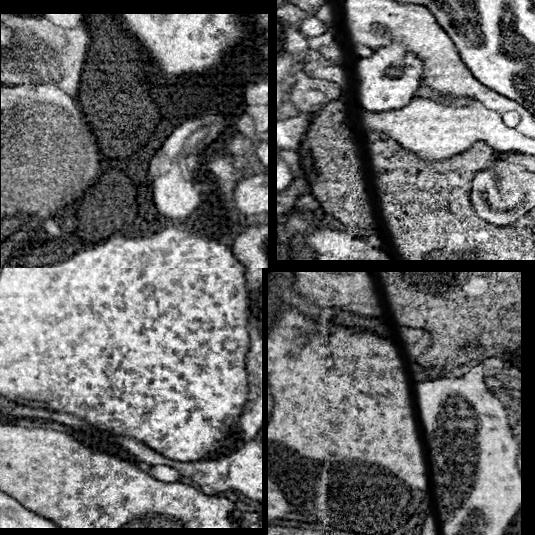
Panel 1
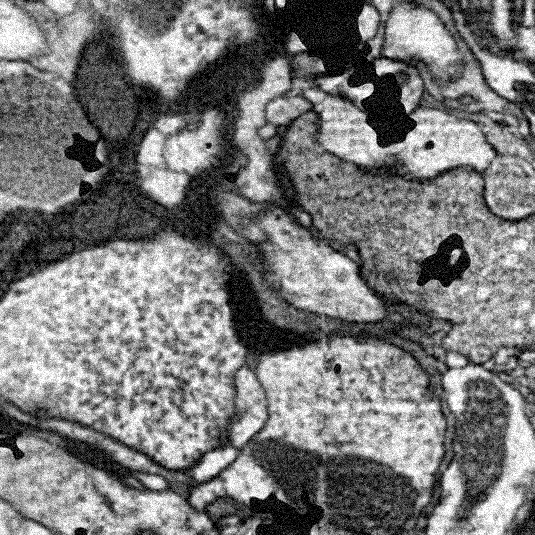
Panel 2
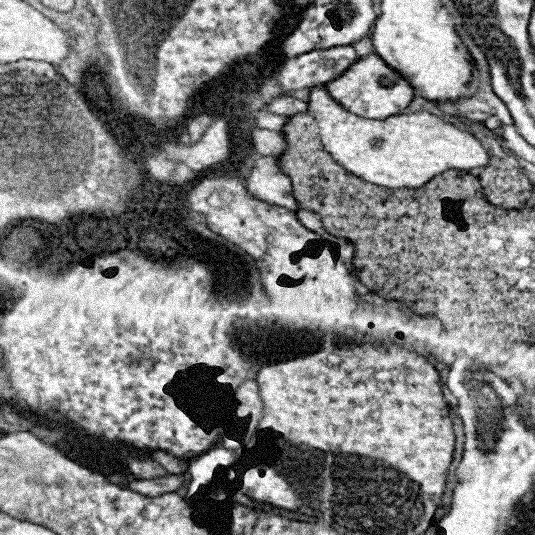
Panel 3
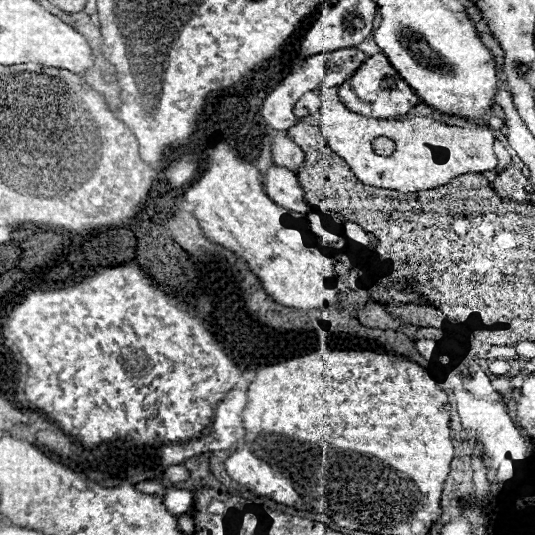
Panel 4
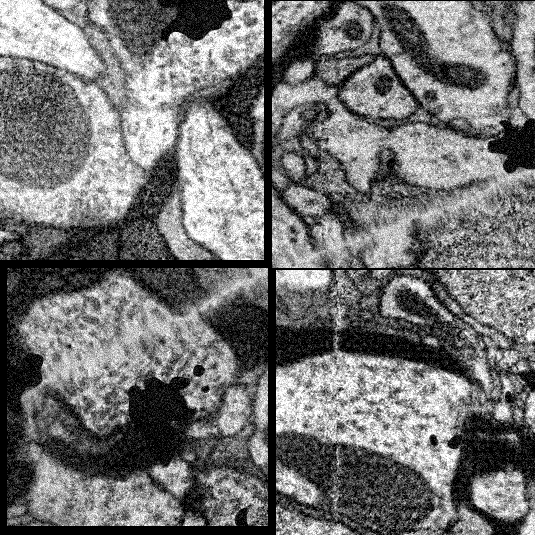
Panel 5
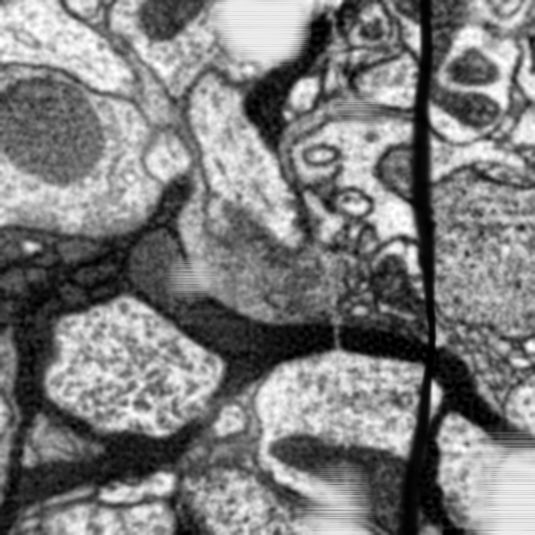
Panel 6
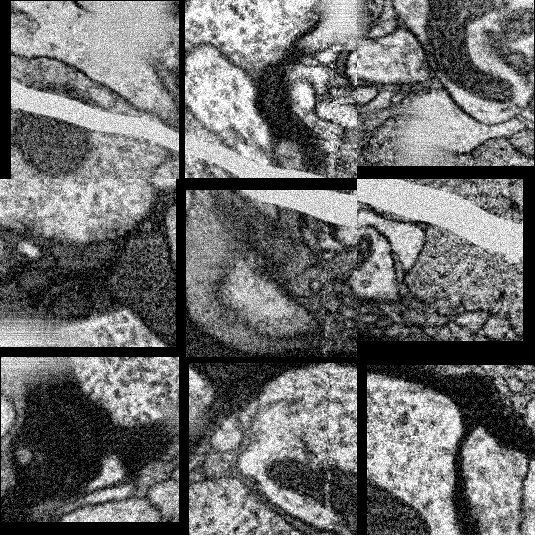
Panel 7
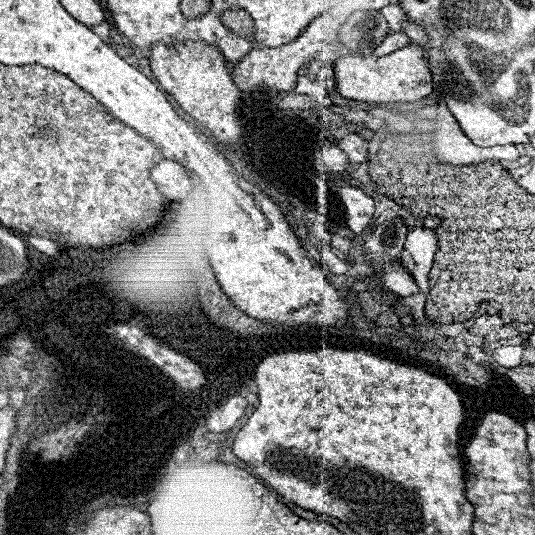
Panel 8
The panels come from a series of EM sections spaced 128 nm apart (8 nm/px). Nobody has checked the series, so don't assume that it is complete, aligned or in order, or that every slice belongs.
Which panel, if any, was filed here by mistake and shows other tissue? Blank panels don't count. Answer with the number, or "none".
none

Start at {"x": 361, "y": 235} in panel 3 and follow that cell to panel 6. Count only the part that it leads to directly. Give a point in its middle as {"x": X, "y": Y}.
{"x": 512, "y": 259}

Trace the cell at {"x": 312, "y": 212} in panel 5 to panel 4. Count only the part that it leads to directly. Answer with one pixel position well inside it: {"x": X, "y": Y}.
{"x": 281, "y": 184}

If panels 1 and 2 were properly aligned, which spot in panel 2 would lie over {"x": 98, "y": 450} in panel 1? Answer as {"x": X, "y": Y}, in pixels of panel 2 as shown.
{"x": 95, "y": 460}

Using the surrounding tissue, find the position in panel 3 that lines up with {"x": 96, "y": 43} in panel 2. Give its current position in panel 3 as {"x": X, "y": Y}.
{"x": 90, "y": 42}

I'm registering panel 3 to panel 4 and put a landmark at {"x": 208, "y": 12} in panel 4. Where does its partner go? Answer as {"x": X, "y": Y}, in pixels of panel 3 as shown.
{"x": 202, "y": 11}

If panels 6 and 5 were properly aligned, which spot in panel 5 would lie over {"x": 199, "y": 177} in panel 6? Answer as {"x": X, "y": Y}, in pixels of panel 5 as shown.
{"x": 184, "y": 171}

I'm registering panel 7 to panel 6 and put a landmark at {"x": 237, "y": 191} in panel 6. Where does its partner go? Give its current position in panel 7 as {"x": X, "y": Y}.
{"x": 232, "y": 212}

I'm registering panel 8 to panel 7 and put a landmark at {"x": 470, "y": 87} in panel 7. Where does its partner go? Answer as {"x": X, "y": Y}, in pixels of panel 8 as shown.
{"x": 468, "y": 108}

